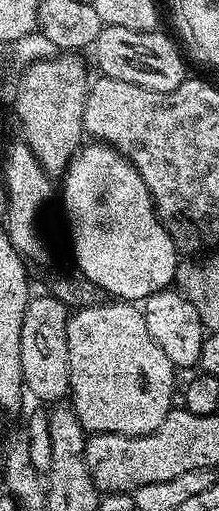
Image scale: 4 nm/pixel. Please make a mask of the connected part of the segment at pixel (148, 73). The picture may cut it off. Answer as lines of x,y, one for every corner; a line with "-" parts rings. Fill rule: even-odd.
106,25
101,34
97,34
93,45
98,71
109,78
121,78
121,82
133,82
133,86
145,86
145,90
177,90
185,78
183,56
178,46
159,31
142,32
128,30
125,26

